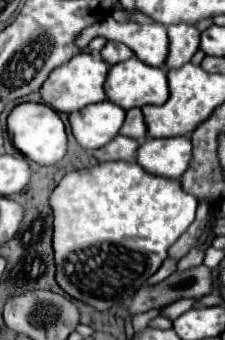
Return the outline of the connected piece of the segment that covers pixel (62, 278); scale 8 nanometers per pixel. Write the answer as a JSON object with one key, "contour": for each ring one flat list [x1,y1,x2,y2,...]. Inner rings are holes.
{"contour":[[108,161,98,163,92,169,80,169,64,175,50,195,50,205,54,207,54,259,56,259,56,279,60,287,100,311,124,301,142,287,150,275,154,275,168,249,176,239,192,225,196,219,198,199,182,189,178,179,166,179,144,171,138,163],[126,243,134,243,134,251,128,251]]}

